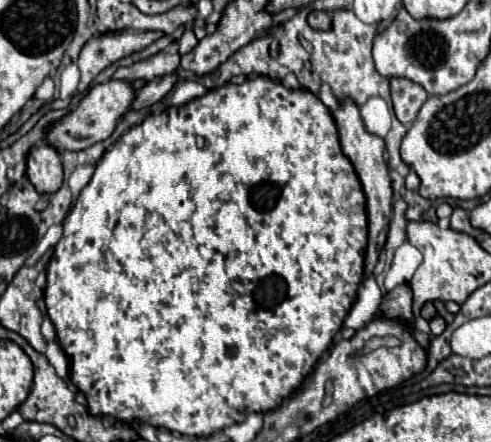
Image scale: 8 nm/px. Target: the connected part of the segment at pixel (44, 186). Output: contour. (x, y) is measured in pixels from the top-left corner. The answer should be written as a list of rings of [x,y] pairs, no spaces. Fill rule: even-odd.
[[[39,142],[27,158],[27,178],[29,178],[29,162],[31,162],[31,184],[35,186],[37,192],[47,194],[47,192],[57,192],[63,182],[63,164],[59,158],[59,152],[45,144]]]

